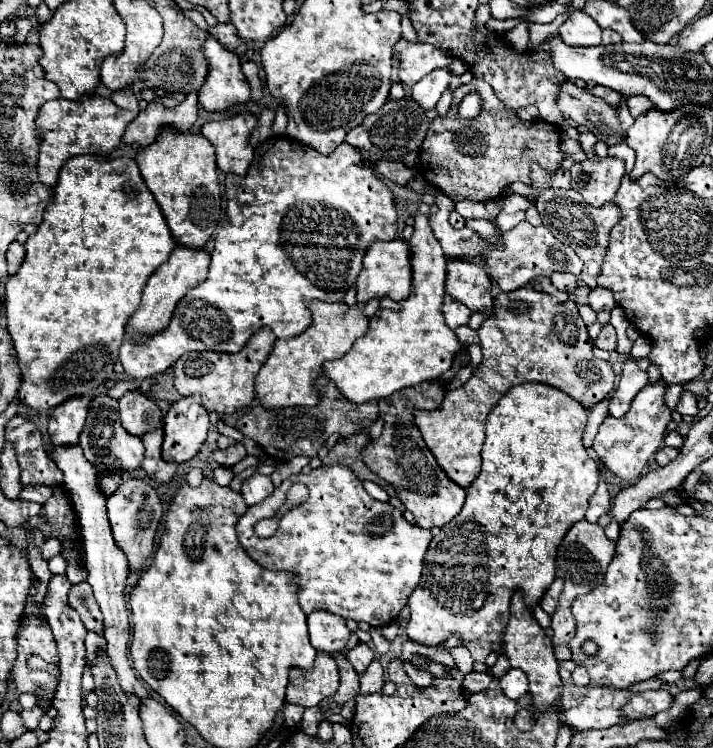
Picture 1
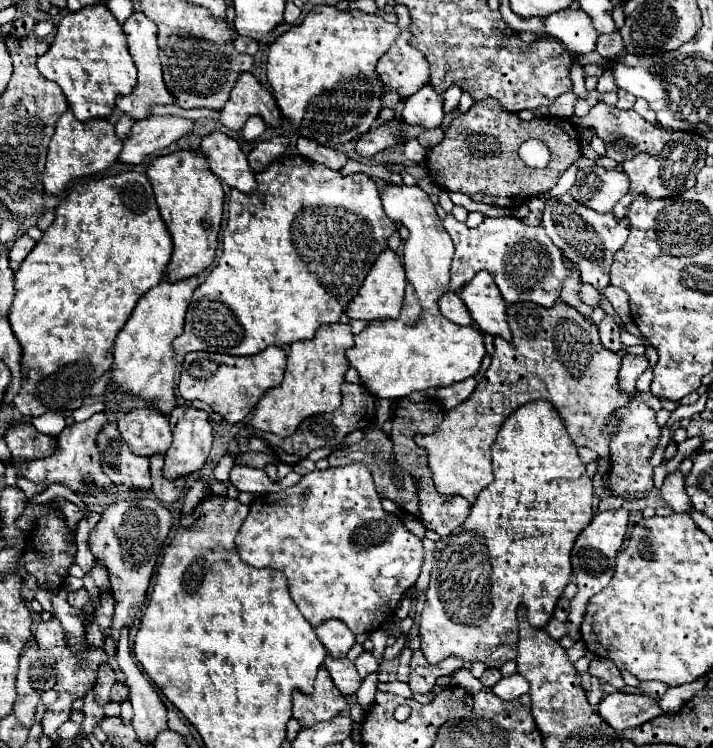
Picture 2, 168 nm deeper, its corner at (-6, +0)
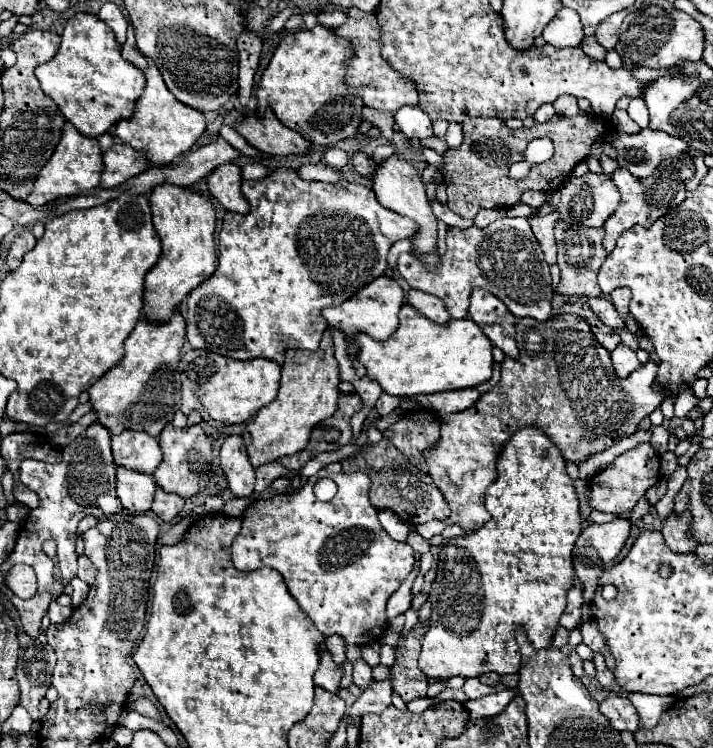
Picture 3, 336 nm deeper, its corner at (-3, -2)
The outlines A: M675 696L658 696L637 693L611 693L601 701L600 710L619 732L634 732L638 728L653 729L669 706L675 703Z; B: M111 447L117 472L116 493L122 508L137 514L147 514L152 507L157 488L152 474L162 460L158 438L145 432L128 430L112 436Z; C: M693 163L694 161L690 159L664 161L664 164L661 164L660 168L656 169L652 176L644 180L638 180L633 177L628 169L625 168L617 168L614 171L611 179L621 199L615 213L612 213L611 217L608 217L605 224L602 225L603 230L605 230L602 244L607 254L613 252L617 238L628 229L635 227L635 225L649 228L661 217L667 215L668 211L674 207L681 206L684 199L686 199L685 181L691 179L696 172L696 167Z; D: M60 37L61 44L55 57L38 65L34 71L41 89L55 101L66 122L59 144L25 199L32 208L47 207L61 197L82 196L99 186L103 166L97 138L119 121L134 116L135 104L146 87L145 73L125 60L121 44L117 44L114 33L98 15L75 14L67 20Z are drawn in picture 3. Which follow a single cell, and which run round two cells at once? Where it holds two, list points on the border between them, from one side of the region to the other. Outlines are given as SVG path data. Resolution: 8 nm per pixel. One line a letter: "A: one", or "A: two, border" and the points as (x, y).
A: two, border (624, 695), (636, 710), (639, 727)
B: two, border (116, 466), (119, 465), (131, 471), (151, 475)
C: one
D: two, border (66, 122), (70, 122), (86, 136), (96, 138)

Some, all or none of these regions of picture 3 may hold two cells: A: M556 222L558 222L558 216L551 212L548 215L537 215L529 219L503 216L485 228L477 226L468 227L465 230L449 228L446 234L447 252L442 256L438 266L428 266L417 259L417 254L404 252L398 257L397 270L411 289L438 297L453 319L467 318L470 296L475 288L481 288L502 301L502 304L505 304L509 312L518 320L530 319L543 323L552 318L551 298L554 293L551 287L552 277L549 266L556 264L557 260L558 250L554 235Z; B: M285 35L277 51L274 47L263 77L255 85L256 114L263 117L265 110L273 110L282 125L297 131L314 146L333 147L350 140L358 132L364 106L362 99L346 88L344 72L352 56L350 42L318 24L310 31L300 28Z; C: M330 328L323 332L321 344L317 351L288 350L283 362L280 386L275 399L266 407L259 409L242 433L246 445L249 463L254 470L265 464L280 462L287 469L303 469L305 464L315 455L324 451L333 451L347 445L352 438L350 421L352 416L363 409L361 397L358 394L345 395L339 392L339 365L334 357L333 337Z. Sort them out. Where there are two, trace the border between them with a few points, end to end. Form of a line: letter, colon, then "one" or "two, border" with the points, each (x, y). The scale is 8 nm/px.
A: two, border (528, 219), (530, 229), (542, 250), (544, 260), (550, 264)
B: one
C: two, border (340, 394), (336, 410), (311, 430), (306, 446), (299, 452), (283, 456), (280, 461)

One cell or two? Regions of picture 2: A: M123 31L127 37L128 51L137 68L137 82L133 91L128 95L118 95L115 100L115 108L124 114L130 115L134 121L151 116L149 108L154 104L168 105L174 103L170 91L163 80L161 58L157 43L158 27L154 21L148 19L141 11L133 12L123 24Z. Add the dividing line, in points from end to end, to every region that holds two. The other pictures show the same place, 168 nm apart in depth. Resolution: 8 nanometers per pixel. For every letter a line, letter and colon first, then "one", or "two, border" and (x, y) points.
A: one

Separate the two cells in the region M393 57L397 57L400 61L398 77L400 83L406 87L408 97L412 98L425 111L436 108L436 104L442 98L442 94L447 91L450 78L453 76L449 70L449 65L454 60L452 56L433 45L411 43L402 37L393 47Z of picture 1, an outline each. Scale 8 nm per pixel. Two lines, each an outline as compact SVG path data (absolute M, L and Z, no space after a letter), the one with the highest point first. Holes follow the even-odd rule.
M400 38L393 47L393 57L400 61L398 73L400 83L409 89L431 71L438 68L449 68L454 60L433 45L426 43L411 43Z
M438 68L431 71L413 87L407 89L408 97L412 98L425 111L434 109L442 98L442 94L447 91L452 76L449 68Z

